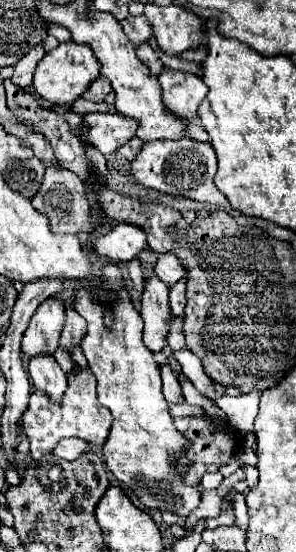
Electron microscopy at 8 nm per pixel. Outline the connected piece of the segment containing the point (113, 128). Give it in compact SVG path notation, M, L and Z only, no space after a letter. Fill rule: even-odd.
M92 112L84 116L84 122L84 140L106 156L136 136L136 120L128 120L118 112Z

